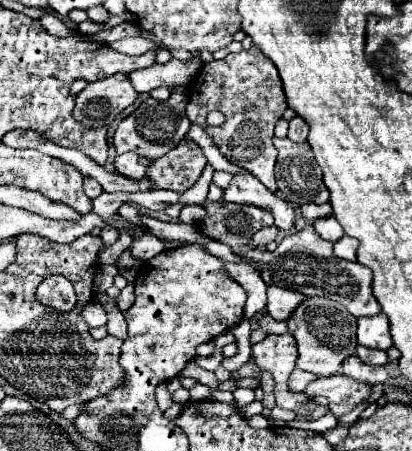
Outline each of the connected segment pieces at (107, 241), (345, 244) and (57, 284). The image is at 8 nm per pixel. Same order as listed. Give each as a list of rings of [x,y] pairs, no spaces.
[[[108,226],[101,230],[100,237],[103,242],[103,245],[100,249],[101,252],[104,248],[112,246],[112,244],[118,240],[118,231],[113,226]]]
[[[342,236],[334,244],[334,254],[344,260],[356,260],[356,250],[358,250],[358,242],[356,238],[350,238],[350,236]]]
[[[48,276],[36,290],[36,300],[58,312],[70,312],[76,306],[76,292],[64,276]]]

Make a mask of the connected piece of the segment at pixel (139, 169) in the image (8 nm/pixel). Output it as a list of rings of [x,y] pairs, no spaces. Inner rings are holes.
[[[136,152],[120,154],[120,156],[116,156],[116,160],[114,160],[116,172],[120,172],[122,176],[128,176],[128,178],[144,178],[150,164],[152,164],[150,158],[138,156]]]

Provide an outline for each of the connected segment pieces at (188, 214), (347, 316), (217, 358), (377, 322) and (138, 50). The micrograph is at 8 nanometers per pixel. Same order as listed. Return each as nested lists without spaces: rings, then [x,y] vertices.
[[[184,206],[182,210],[180,210],[180,220],[182,222],[186,222],[186,224],[196,224],[196,222],[200,222],[200,220],[204,220],[208,216],[208,212],[204,210],[204,206]]]
[[[302,302],[288,318],[288,330],[298,342],[298,368],[318,374],[334,376],[340,372],[340,364],[356,354],[356,316],[352,316],[342,304],[310,306]]]
[[[220,348],[212,354],[212,356],[198,356],[196,358],[196,364],[198,366],[202,366],[204,370],[210,370],[210,372],[214,372],[218,366],[220,366],[220,362],[222,362],[222,352],[220,352]]]
[[[384,314],[358,318],[358,344],[366,348],[388,350],[392,346],[388,318]]]
[[[142,36],[138,38],[122,38],[118,42],[112,42],[110,48],[114,48],[116,52],[124,52],[124,54],[144,54],[146,50],[150,50],[150,42]]]

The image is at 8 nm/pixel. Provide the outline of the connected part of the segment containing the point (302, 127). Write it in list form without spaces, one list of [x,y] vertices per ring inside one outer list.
[[[292,118],[290,120],[290,128],[288,128],[288,138],[292,142],[306,142],[308,136],[308,124],[302,118]]]

